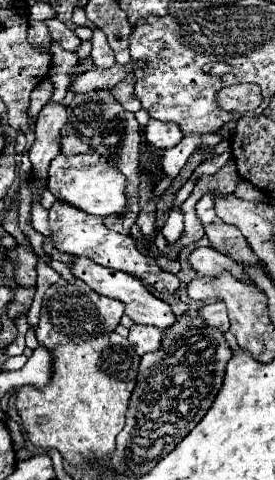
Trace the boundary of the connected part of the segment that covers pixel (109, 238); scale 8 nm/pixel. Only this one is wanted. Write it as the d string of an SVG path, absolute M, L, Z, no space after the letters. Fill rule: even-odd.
M55 201L53 207L49 209L49 225L53 231L51 237L51 245L57 247L63 253L75 255L75 257L87 257L91 261L95 261L97 265L103 267L111 267L115 271L125 271L137 279L141 279L145 285L151 285L153 289L157 289L159 293L175 293L179 289L179 279L171 273L165 273L161 267L157 267L153 257L145 257L137 251L135 247L135 239L129 235L119 235L111 229L107 229L103 225L101 217L93 217L89 213L83 213L67 203Z

